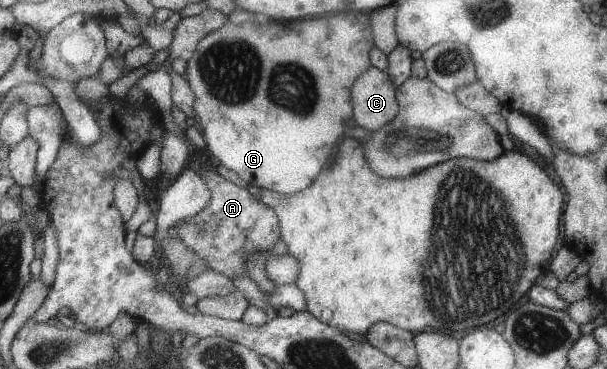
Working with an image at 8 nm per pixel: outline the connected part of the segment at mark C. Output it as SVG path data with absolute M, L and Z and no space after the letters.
M372 66L356 81L352 92L353 119L370 132L390 123L400 111L397 89L388 72Z

